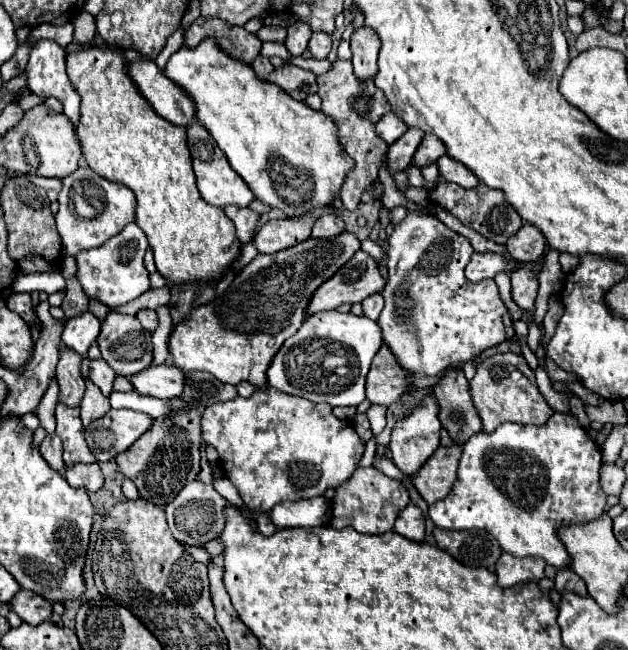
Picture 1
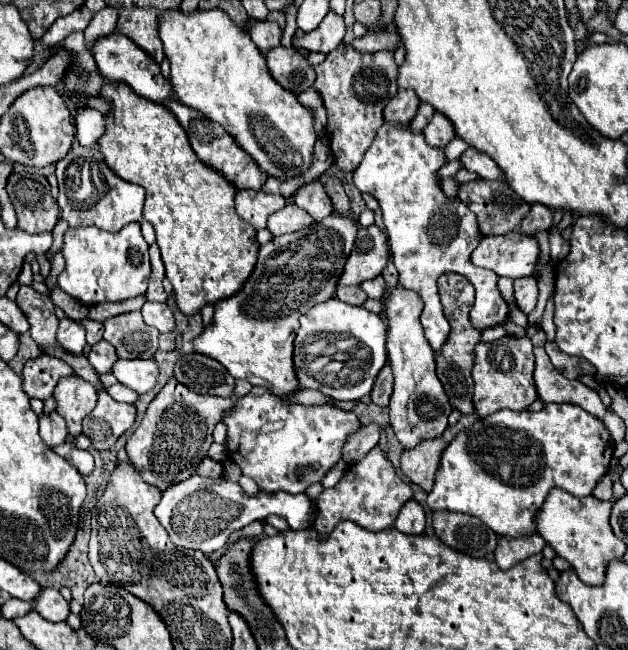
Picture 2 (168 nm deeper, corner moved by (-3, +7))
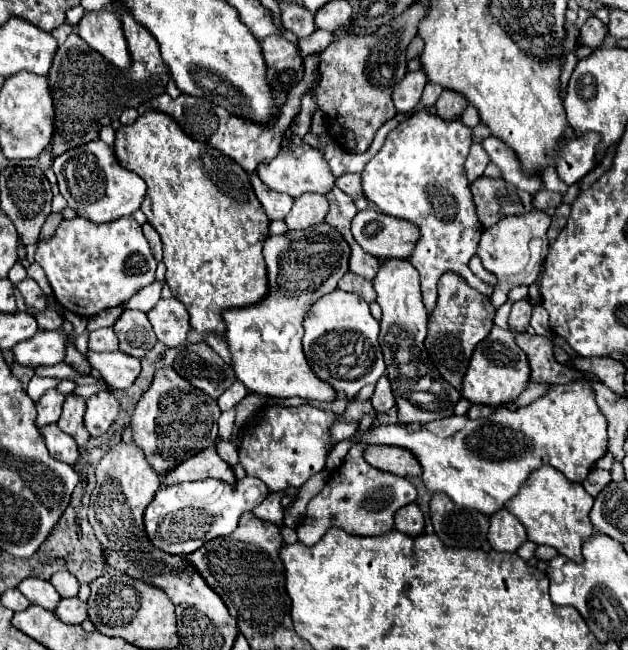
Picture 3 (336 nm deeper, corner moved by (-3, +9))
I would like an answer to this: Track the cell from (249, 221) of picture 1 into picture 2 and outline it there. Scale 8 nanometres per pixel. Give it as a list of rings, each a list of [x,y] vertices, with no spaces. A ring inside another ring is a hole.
[[[241,190],[237,192],[235,206],[237,214],[247,220],[255,230],[261,230],[267,226],[267,218],[281,210],[287,204],[287,200],[281,194],[267,194],[263,190]]]

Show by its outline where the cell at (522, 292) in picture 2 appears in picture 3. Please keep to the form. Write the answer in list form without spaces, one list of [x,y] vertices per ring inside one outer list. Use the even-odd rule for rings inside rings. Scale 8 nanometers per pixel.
[[[527,298],[515,302],[513,308],[511,308],[511,314],[509,314],[509,326],[513,330],[525,330],[529,326],[531,312],[533,312],[533,306],[529,304]]]

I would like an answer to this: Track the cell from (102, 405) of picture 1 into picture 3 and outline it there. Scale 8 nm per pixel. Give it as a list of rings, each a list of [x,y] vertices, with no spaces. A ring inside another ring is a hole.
[[[25,278],[23,282],[17,284],[19,292],[23,294],[25,298],[25,304],[29,308],[35,308],[35,310],[47,310],[47,296],[43,294],[43,290],[37,286],[37,282],[33,278]]]

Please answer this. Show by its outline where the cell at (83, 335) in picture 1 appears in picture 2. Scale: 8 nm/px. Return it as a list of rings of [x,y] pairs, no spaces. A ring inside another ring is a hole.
[[[63,318],[57,330],[57,344],[69,354],[81,354],[85,348],[85,328],[69,318]]]

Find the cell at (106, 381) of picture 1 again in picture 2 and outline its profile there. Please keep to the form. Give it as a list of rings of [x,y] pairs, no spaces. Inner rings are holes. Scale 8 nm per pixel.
[[[101,340],[101,342],[97,342],[95,346],[91,346],[91,352],[87,354],[87,360],[91,362],[91,366],[93,366],[99,374],[105,374],[105,372],[109,372],[109,368],[115,364],[117,354],[115,354],[113,346],[111,346],[107,340]]]

